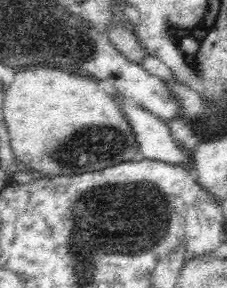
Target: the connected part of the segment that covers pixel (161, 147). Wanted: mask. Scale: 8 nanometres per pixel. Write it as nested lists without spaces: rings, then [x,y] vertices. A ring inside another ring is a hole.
[[[117,94],[114,98],[118,100],[122,111],[128,116],[132,130],[136,134],[141,157],[174,165],[191,163],[192,151],[174,139],[167,122],[152,115],[143,107],[133,107],[122,102],[122,98],[119,98]]]

